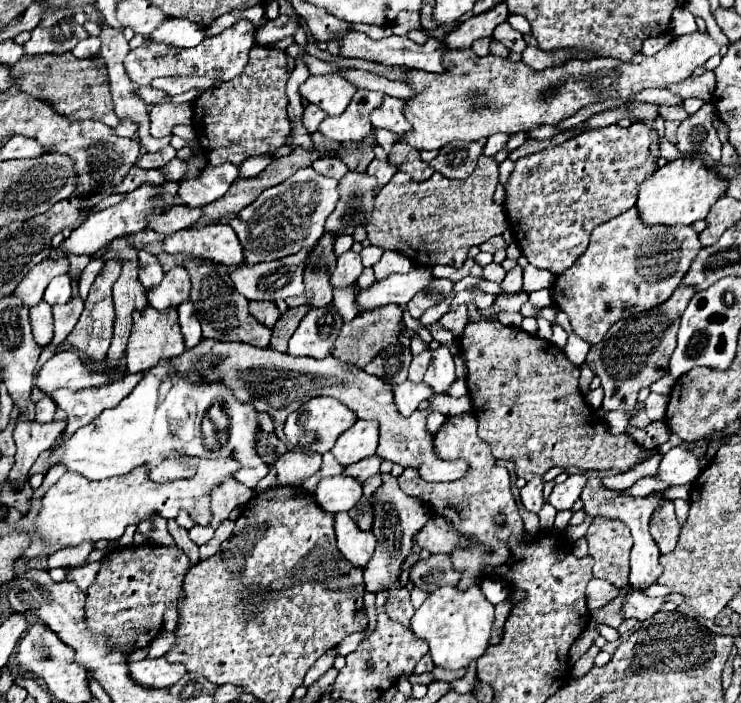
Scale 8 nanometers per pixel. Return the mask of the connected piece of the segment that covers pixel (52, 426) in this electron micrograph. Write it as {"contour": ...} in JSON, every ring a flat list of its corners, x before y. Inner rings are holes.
{"contour":[[20,420,16,430,14,430,14,440,16,440,16,456,14,456,14,466,10,470,8,480,10,482,28,482,28,472,40,452,52,448,66,428,66,422,50,422,50,424,40,424,40,422,26,422]]}

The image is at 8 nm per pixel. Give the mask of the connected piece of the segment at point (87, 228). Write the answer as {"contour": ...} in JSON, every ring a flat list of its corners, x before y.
{"contour":[[164,182,160,186,156,184,144,184,144,186,138,186,136,190,128,192,122,202,106,208,106,210,96,210,88,216,88,220,72,230,70,238,64,240,62,248,56,248,56,250,50,250,50,258,62,258,66,254,94,254,98,252,102,246,110,244,114,238,118,236,124,236,124,234,132,234,132,232,140,232,140,230,146,230,148,228,148,216,150,214,162,214,166,212,168,208,174,206,174,198,176,198,176,192,178,192,178,182]]}

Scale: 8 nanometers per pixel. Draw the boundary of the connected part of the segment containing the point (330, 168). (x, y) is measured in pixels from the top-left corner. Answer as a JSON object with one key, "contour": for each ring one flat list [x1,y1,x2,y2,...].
{"contour":[[330,156,322,158,322,160,316,160,312,166,314,166,316,172,320,172,324,176,330,176,330,178,336,178,336,180,340,180,342,174,346,174,346,170,348,170,338,158,330,158]]}

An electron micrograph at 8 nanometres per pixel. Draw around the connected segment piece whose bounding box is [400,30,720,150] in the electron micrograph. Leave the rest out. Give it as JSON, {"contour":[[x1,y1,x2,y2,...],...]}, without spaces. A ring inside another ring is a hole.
{"contour":[[698,30,674,38,654,56,644,56,640,52,632,58,632,62,620,62,618,58,594,58,588,62,568,60,562,66,550,66,542,72,532,70,524,62,510,62,508,58,498,58,492,54,480,58,472,52,472,48,448,50,444,56,444,66,448,68,446,72,408,72,408,84,416,90,416,96,404,108,412,130,400,136,400,142,406,142,418,150,432,150,454,140,478,140,496,132,526,132,542,124,558,124,560,120,574,116,586,104,604,102,618,96,634,98,646,88,668,88,670,84,672,86,668,90,684,100,711,100,716,86,714,72,707,70,699,77,692,77,692,72,718,52,720,44,716,44,708,32],[562,78,568,78,568,82,554,92,554,84]]}

